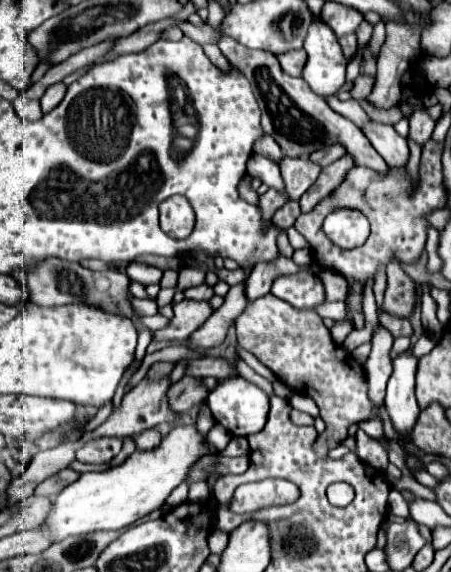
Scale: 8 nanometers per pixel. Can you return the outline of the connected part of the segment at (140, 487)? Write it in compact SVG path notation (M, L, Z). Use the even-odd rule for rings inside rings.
M176 425L166 437L162 437L160 445L150 451L136 449L124 463L108 469L108 471L92 471L82 473L78 481L68 485L52 503L52 511L46 519L50 527L50 535L54 541L66 539L68 535L86 535L92 531L122 531L140 517L164 505L166 497L188 479L190 469L202 457L216 457L216 465L210 475L240 475L248 469L248 457L226 457L220 455L218 449L206 443L206 435L192 425Z

